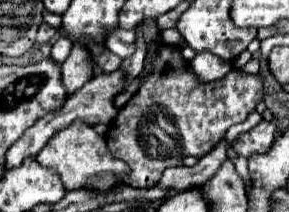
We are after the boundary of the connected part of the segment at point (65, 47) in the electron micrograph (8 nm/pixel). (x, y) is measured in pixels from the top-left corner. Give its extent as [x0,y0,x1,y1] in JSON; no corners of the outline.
[52,38,72,64]

